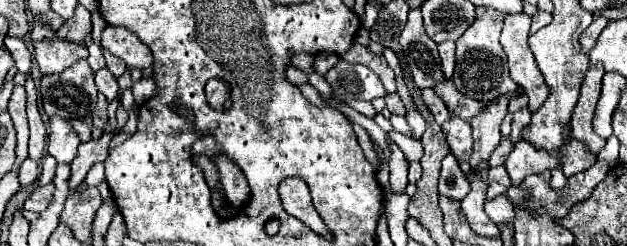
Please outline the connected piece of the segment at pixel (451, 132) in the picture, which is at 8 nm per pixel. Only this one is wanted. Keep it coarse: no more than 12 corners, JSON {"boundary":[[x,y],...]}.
{"boundary":[[460,118],[442,124],[446,142],[458,160],[472,154],[470,124]]}

